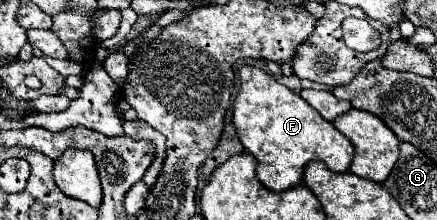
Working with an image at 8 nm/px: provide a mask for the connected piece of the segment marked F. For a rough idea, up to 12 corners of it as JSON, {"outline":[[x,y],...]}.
{"outline":[[242,66],[232,122],[282,192],[322,160],[348,170],[350,140],[294,90]]}

